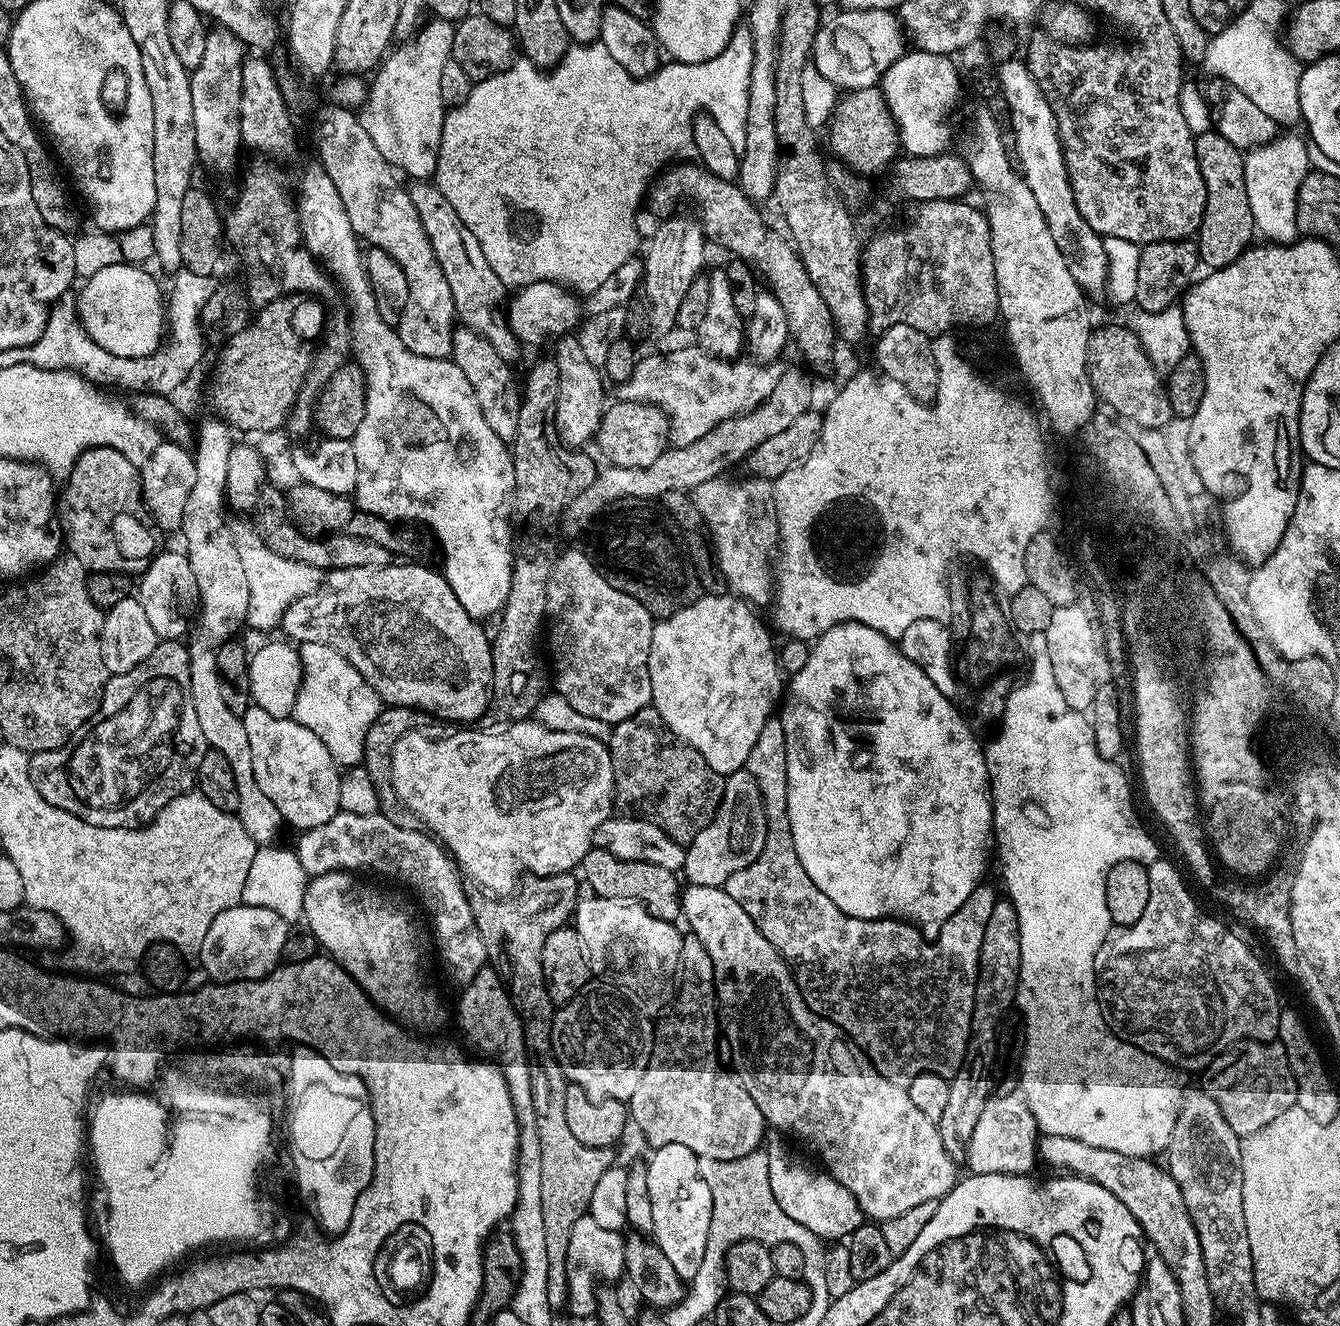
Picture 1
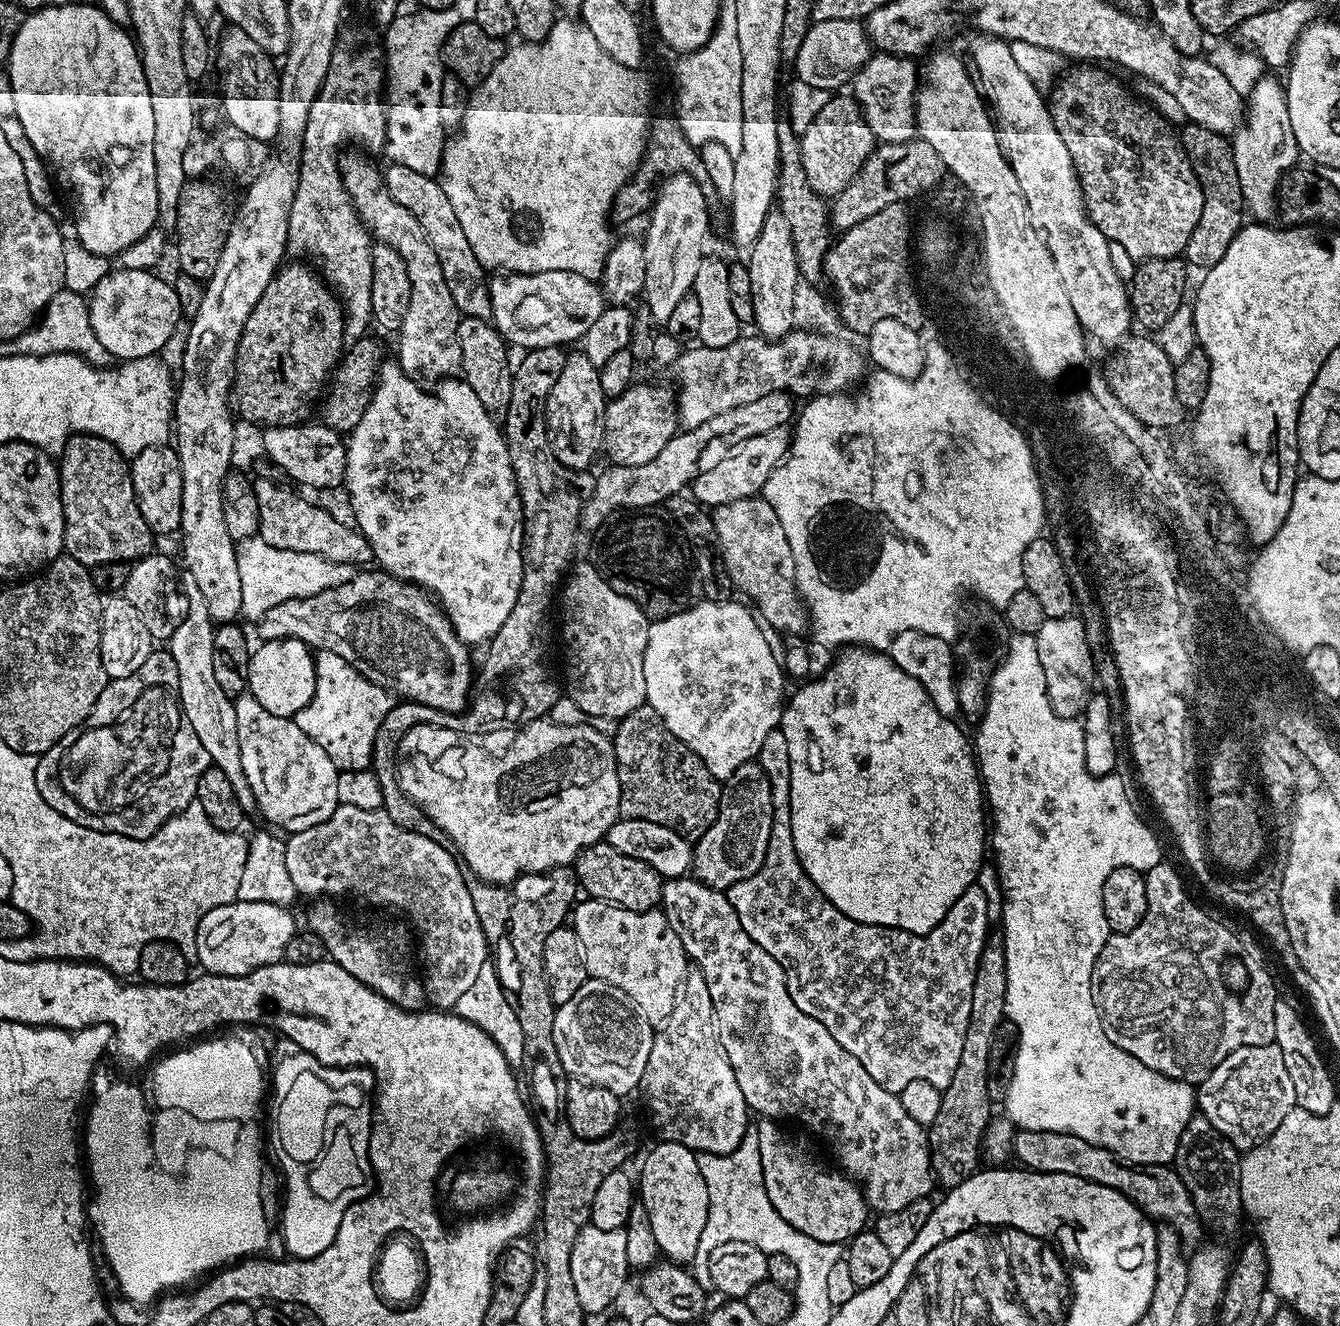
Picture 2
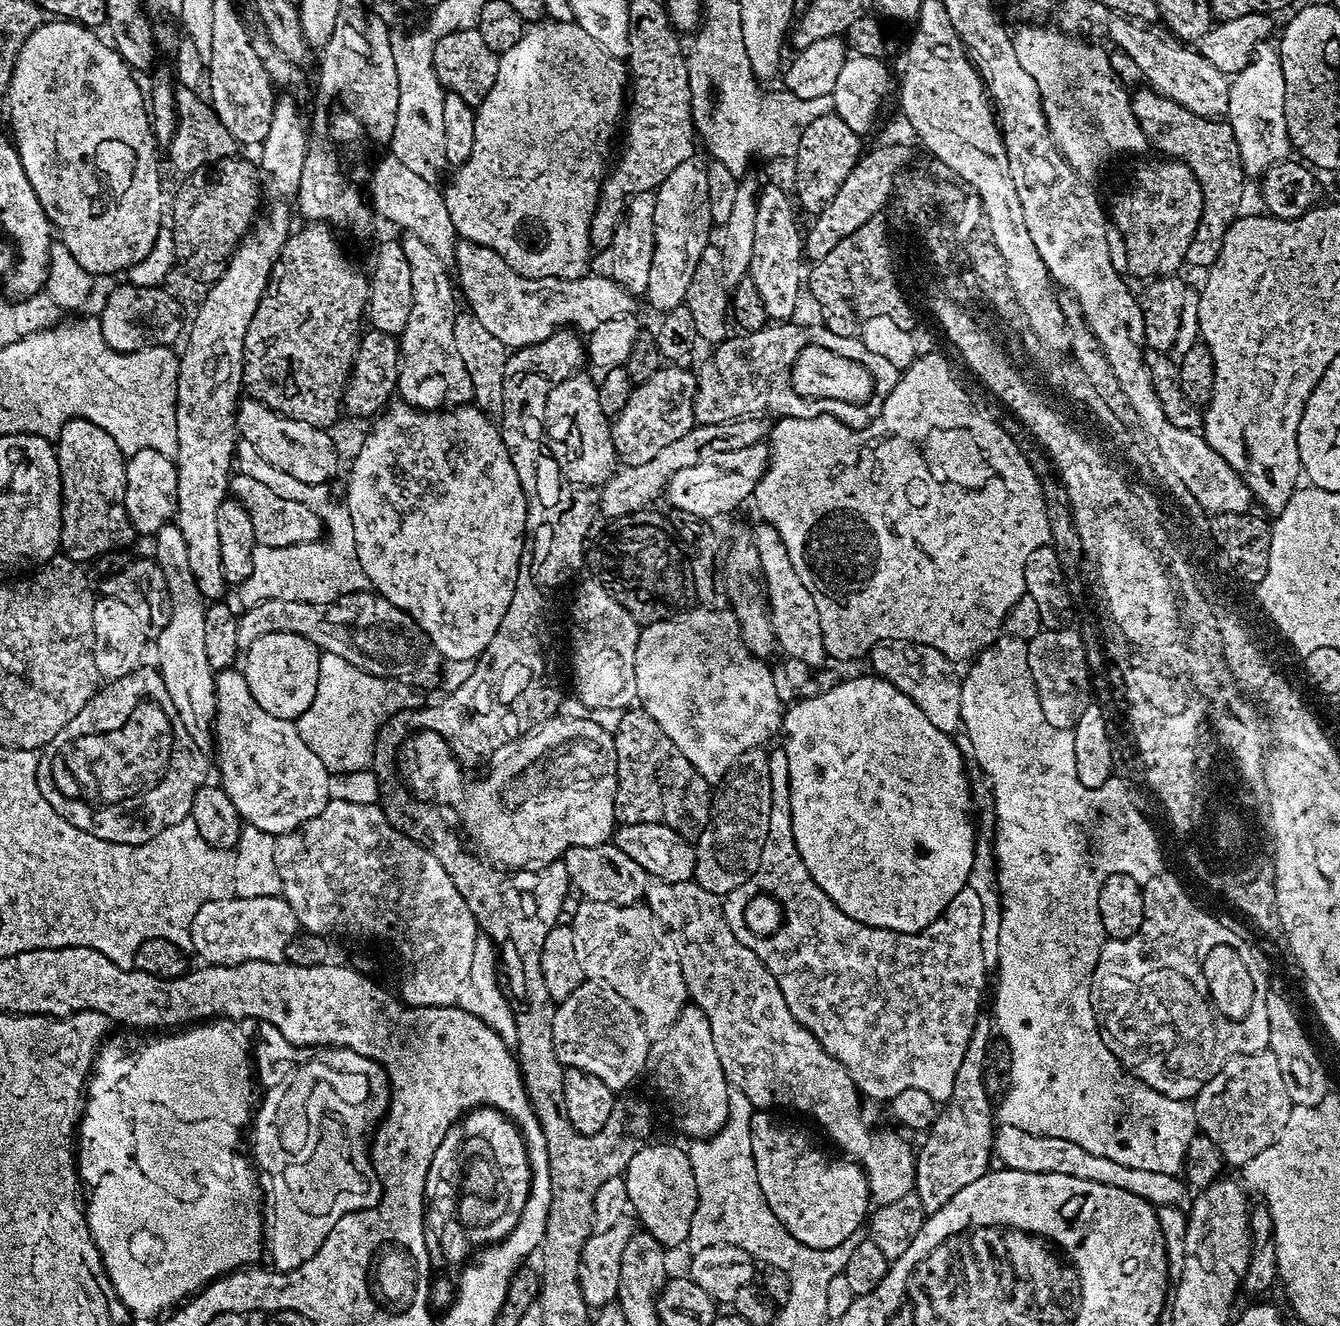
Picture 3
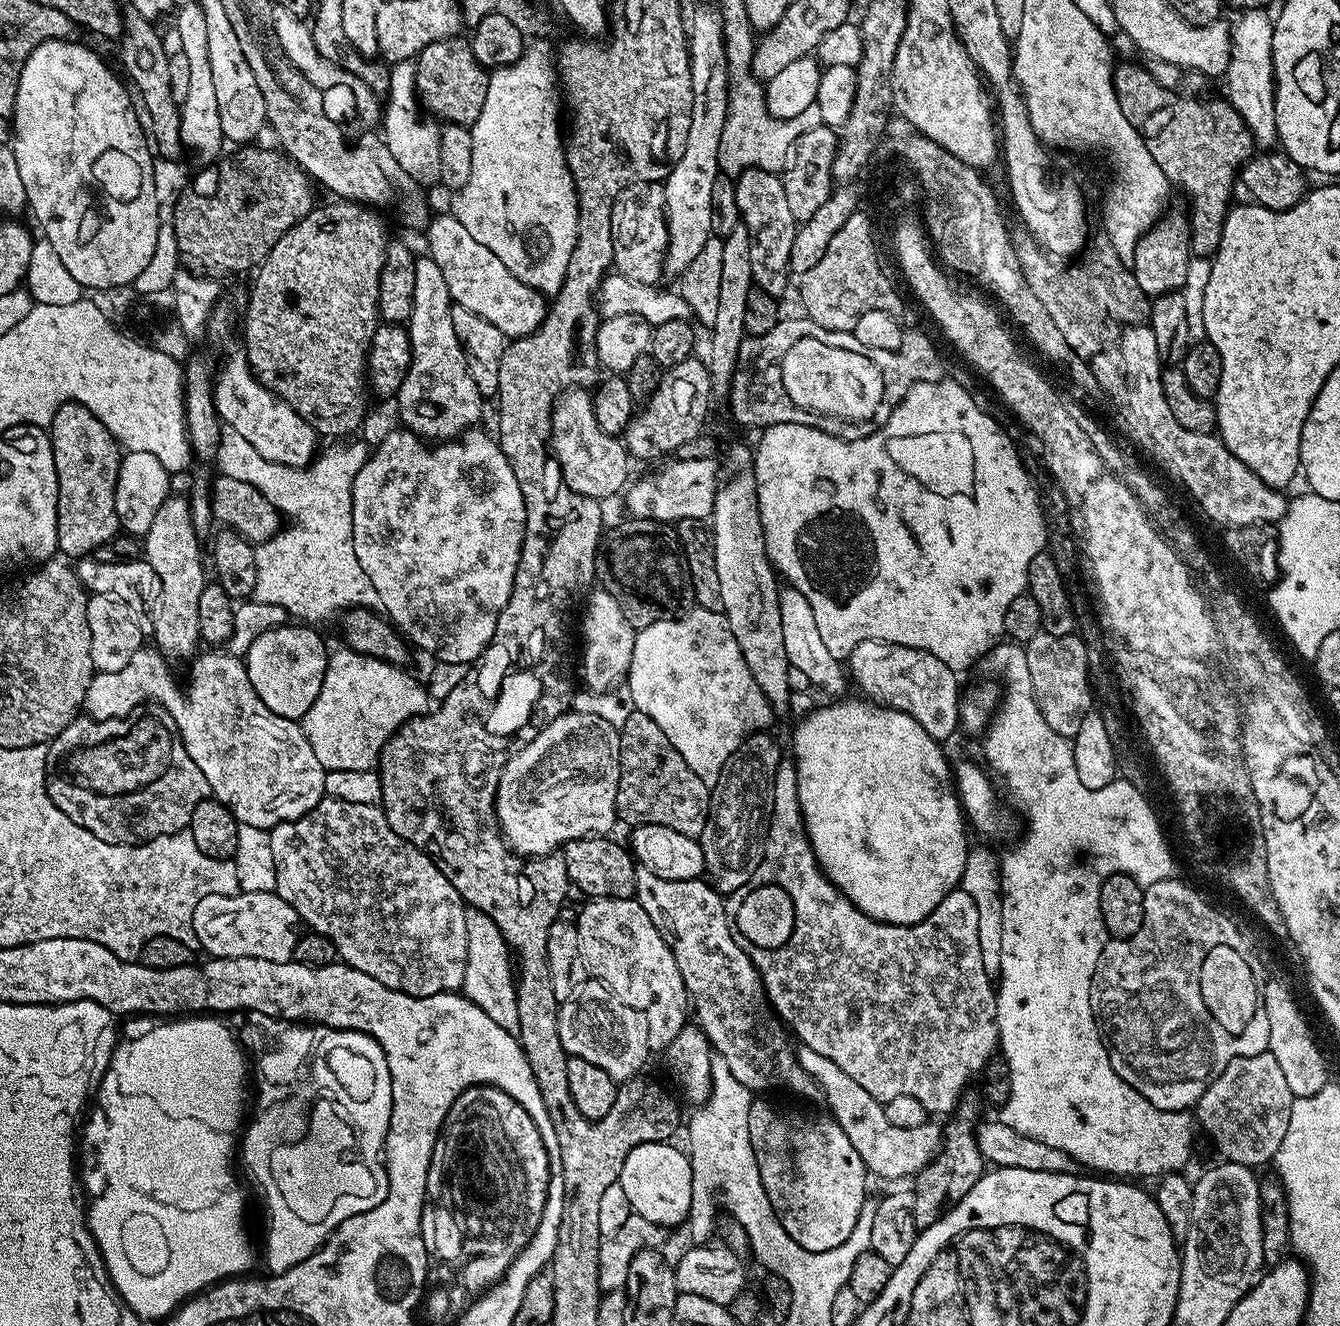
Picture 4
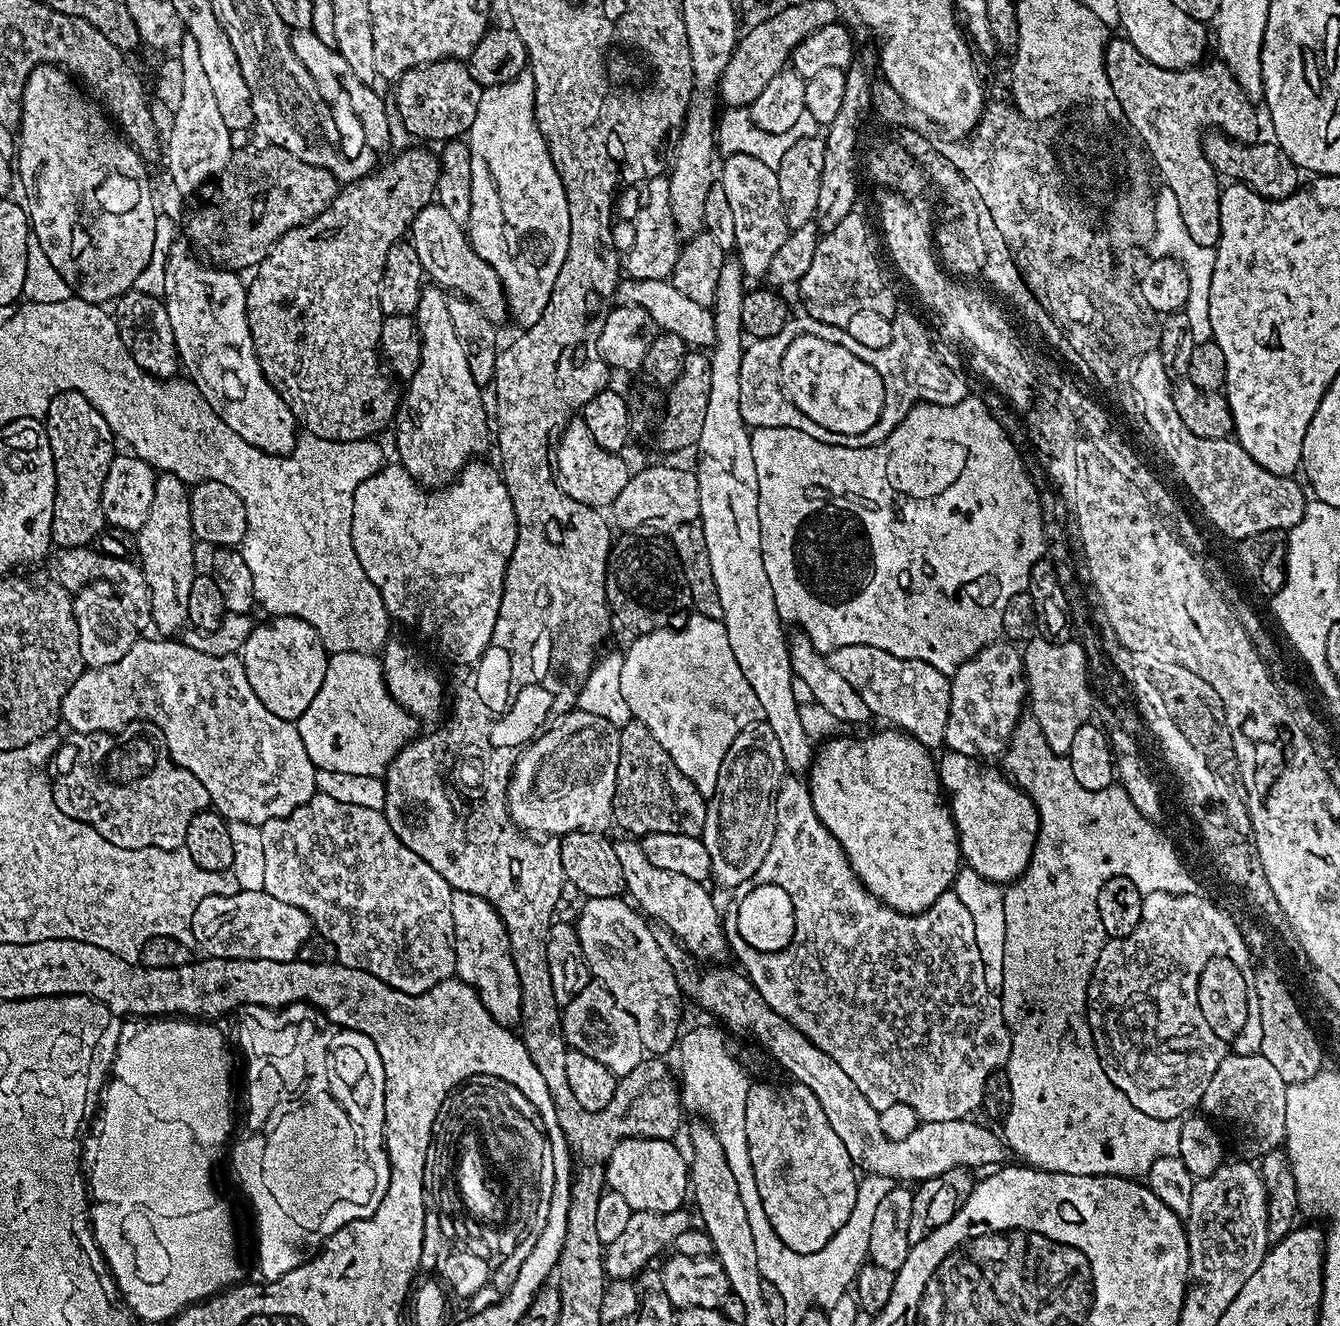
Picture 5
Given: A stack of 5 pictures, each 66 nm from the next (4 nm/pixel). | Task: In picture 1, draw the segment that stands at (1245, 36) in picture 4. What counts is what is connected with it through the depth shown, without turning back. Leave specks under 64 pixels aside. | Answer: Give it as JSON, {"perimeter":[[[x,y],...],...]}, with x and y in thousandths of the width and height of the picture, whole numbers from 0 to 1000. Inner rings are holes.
{"perimeter":[[[953,102],[946,109],[939,109],[928,118],[928,137],[930,149],[933,152],[933,161],[937,169],[937,175],[943,177],[941,179],[950,184],[963,184],[969,178],[969,140],[972,140],[972,134],[978,129],[977,109],[974,103],[971,103]]]}

